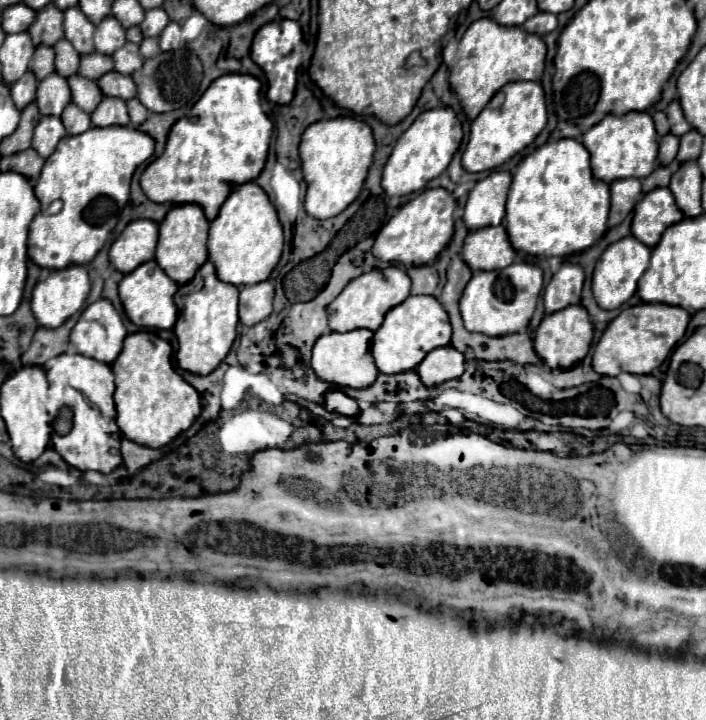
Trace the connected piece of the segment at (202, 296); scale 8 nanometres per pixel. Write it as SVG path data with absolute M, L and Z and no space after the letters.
M206 261L198 269L194 279L176 291L176 307L178 321L174 325L174 333L178 337L176 361L180 369L200 375L212 373L212 369L216 369L224 361L236 339L238 287L220 281L216 277L214 265Z

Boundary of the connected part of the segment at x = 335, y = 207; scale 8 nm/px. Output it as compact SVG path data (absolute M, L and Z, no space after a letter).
M336 117L328 121L312 123L299 145L300 164L304 181L308 185L304 209L316 219L330 219L342 213L360 193L374 155L372 129L352 117Z

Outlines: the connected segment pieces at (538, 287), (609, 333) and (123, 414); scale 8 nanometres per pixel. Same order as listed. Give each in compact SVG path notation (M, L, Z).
M512 263L496 271L476 271L460 299L460 313L468 331L484 333L490 337L512 335L524 331L536 309L542 291L542 269L532 263Z
M640 303L636 307L624 309L604 331L600 337L594 355L592 367L600 375L620 375L620 373L634 373L634 375L650 375L658 369L664 359L670 355L674 345L684 337L688 327L688 311L682 307L660 305L660 303Z
M132 333L124 339L118 359L112 363L116 377L114 403L118 411L118 427L122 435L138 445L162 449L182 431L190 429L200 415L200 393L192 389L172 367L172 347L154 333Z

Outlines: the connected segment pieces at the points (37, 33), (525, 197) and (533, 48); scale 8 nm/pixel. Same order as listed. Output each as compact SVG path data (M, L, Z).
M50 3L42 11L38 11L36 21L28 29L34 45L52 47L56 41L60 41L64 37L62 21L64 21L64 13L54 3Z
M576 139L548 141L518 165L506 201L504 227L518 251L536 257L568 257L592 247L608 229L610 189L590 169L590 153Z
M484 17L474 21L464 33L454 65L450 71L450 87L460 99L460 105L468 119L476 119L486 103L510 81L540 81L544 73L546 45L544 41L524 31L522 27L504 27L494 19Z

